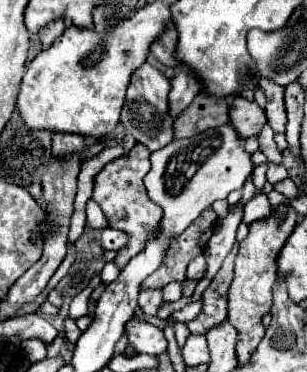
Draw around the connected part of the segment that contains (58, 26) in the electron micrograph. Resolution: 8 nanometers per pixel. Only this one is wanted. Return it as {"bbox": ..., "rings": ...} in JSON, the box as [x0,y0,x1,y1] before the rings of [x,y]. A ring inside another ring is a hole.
{"bbox":[38,21,66,47],"rings":[[[52,21],[52,23],[48,23],[48,25],[38,33],[42,45],[44,45],[44,47],[50,47],[50,45],[64,33],[64,29],[66,29],[64,21]]]}

